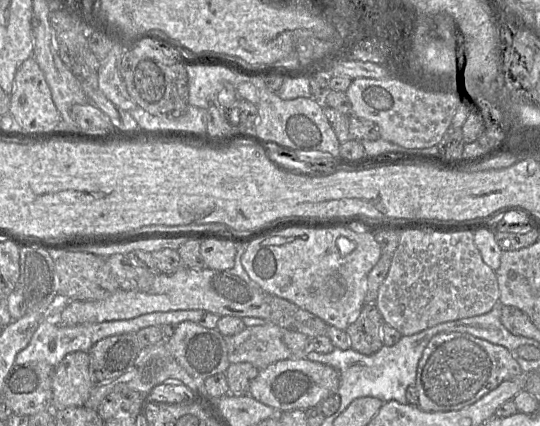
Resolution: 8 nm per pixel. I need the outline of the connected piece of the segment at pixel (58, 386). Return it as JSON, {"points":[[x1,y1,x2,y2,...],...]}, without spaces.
{"points":[[71,352,53,368,52,410,84,406,95,387,88,352]]}

